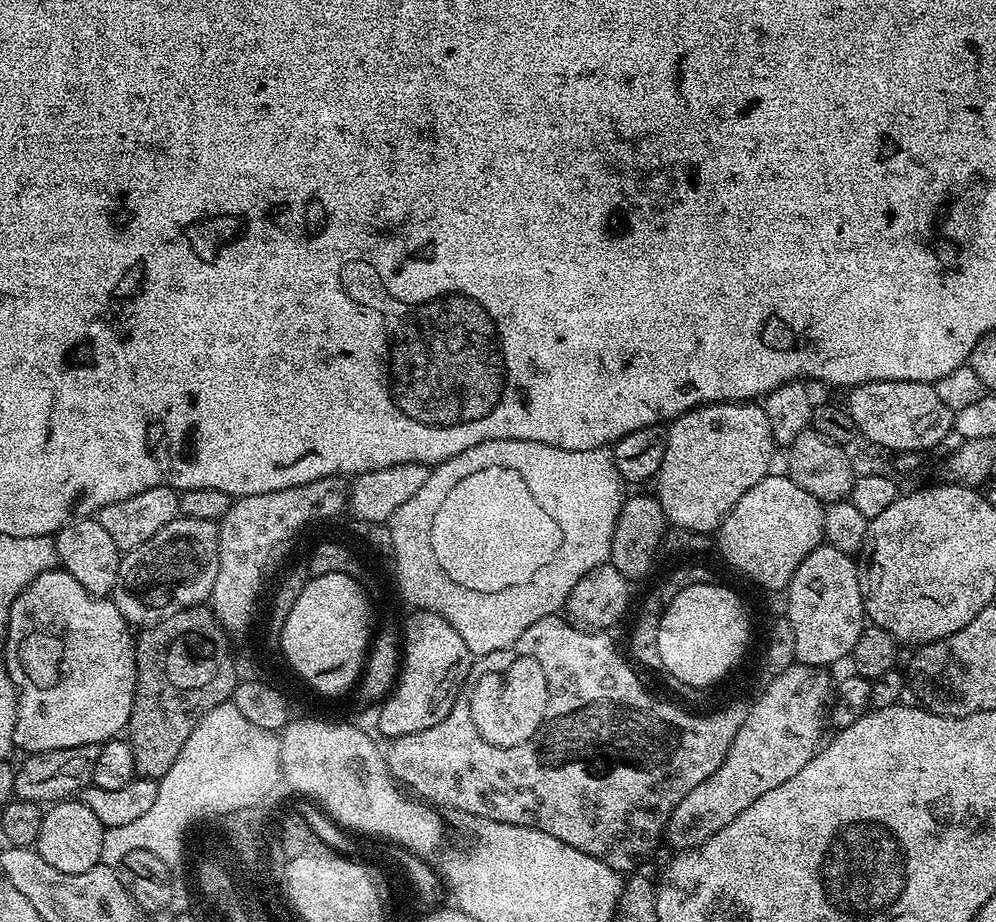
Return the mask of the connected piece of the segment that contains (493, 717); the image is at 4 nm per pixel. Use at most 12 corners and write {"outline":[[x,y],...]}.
{"outline":[[493,666],[470,699],[499,748],[526,742],[547,691],[524,668]]}

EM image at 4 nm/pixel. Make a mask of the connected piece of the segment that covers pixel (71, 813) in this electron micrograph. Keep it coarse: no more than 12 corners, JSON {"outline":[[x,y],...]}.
{"outline":[[83,799],[43,813],[36,852],[62,874],[100,863],[106,829]]}

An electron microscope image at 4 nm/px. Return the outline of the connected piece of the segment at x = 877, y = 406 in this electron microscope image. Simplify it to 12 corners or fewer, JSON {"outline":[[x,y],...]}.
{"outline":[[871,380],[847,393],[860,436],[924,454],[954,432],[926,382]]}

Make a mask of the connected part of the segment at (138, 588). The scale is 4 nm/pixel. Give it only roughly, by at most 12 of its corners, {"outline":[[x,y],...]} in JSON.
{"outline":[[179,515],[123,553],[110,599],[141,630],[203,605],[217,521]]}

